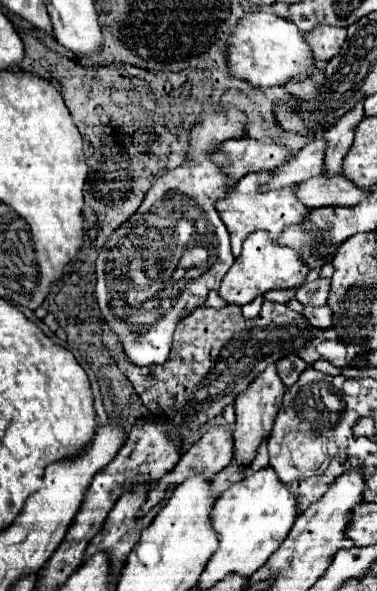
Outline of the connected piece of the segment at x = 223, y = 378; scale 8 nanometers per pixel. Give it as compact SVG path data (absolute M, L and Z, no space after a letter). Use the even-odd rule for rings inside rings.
M267 300L255 320L245 320L237 304L229 304L225 310L199 306L177 324L167 362L149 366L149 370L137 370L137 366L121 354L121 344L107 326L103 326L103 340L147 410L151 414L165 412L175 426L187 426L191 430L197 430L203 422L223 412L223 408L233 404L233 398L249 386L259 370L265 370L267 364L277 362L287 354L297 354L307 364L327 360L339 368L349 366L357 354L357 346L339 342L333 328L313 328L303 314L293 312L285 304Z

